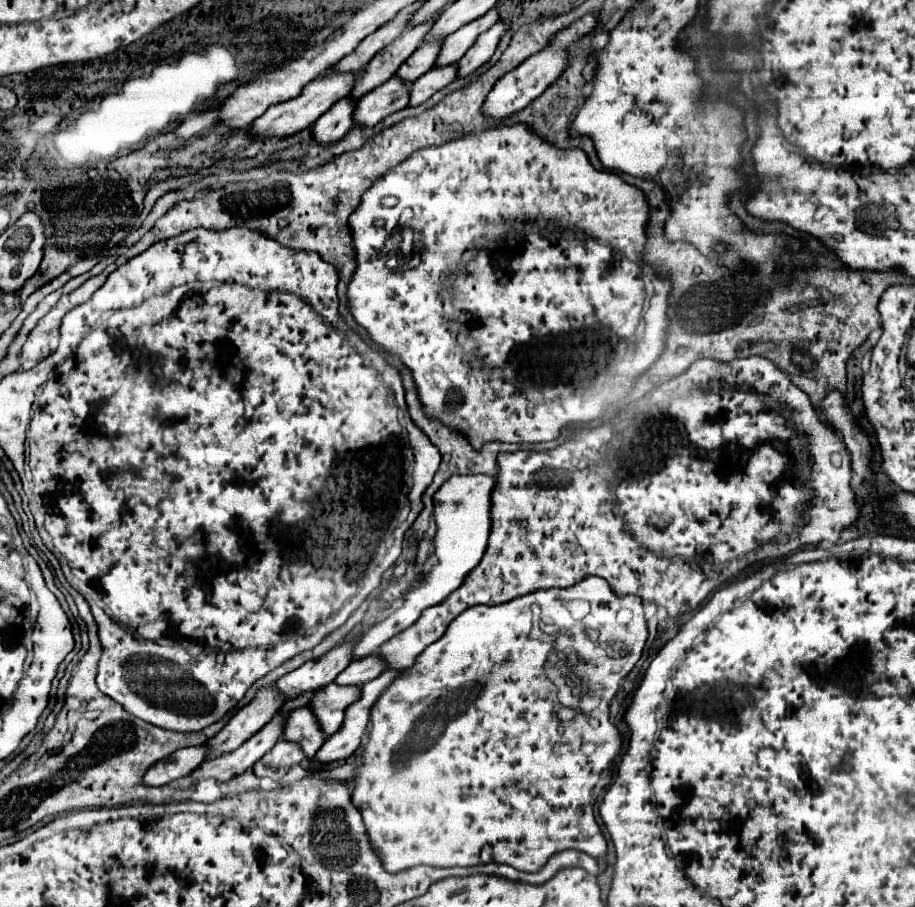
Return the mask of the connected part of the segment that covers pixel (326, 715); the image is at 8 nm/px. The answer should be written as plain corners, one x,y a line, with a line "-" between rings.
330,683
326,689
314,695
310,707
326,735
334,735
336,731
340,731
344,723
344,711
358,699
358,695
362,695
360,687
340,687
338,683

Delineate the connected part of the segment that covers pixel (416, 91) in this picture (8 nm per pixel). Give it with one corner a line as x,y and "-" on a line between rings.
446,65
446,67
432,67
428,73
424,73
420,79
416,79
410,87
410,105
420,105
426,99
430,99
436,91
446,87
458,77
458,65

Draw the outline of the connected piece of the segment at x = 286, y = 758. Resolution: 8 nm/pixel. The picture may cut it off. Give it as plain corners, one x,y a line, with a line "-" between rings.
280,739
260,761
254,763
254,773
258,777
270,777
278,781
288,773
292,765
298,765
302,759
302,747

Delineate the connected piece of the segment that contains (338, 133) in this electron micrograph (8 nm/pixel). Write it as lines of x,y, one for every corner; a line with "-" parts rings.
338,99
318,121
312,125
312,137
318,143
334,143
354,127
354,107
356,99

